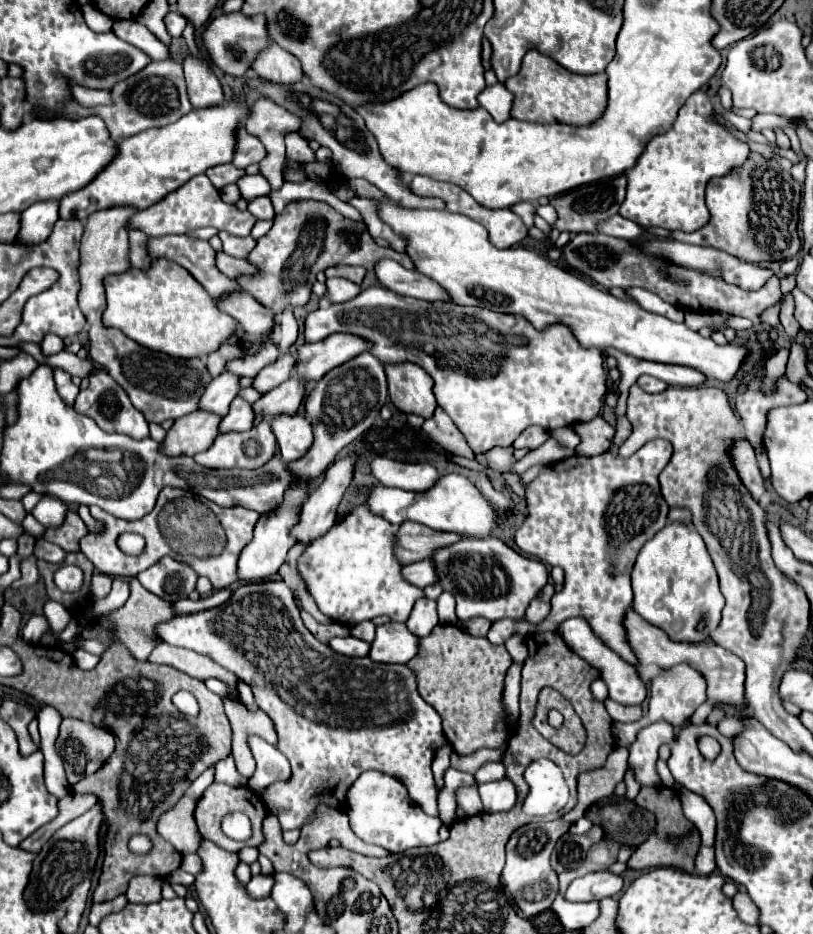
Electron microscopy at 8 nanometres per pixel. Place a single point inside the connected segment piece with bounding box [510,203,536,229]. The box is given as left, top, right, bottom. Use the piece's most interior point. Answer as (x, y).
(525, 211)

